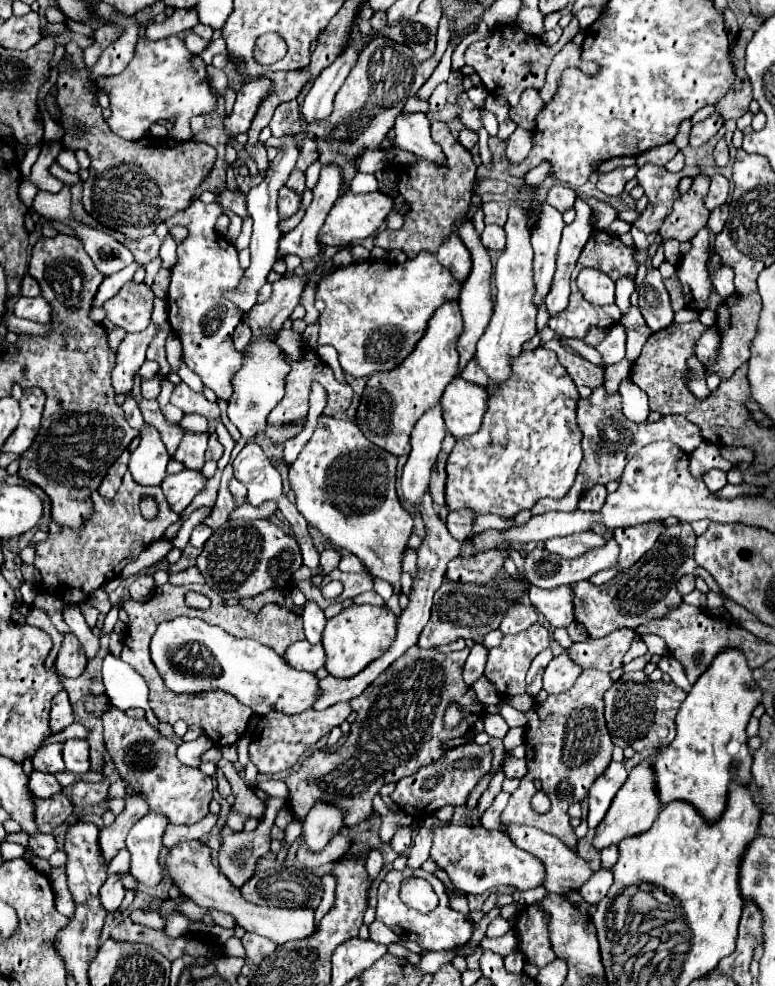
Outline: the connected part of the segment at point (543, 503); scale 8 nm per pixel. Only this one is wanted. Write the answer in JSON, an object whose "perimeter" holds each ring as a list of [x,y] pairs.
{"perimeter":[[[604,386],[596,388],[590,398],[578,402],[578,426],[584,434],[582,438],[582,450],[584,450],[584,460],[578,468],[576,480],[568,494],[560,500],[554,498],[544,498],[532,506],[532,514],[544,514],[550,510],[562,510],[562,512],[574,512],[578,508],[578,500],[596,484],[608,484],[610,480],[620,478],[626,462],[646,444],[656,442],[656,440],[670,440],[676,446],[680,446],[684,452],[696,450],[704,440],[700,438],[700,430],[692,426],[684,416],[662,416],[654,424],[634,424],[622,414],[620,406],[620,394],[616,392],[614,396],[606,396]]]}

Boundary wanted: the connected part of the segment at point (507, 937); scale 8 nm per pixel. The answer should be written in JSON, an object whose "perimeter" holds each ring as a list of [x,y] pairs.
{"perimeter":[[[510,930],[510,932],[506,932],[502,938],[484,938],[480,946],[482,946],[484,950],[494,950],[494,952],[500,954],[500,956],[508,956],[510,952],[514,952],[514,950],[518,948],[518,940],[516,940],[514,934],[516,934],[516,932]]]}

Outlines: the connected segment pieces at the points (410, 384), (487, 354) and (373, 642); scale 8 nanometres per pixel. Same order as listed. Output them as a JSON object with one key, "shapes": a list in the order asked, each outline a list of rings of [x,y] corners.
{"shapes":[[[[446,302],[428,322],[428,330],[416,350],[400,366],[370,376],[356,410],[356,426],[372,444],[394,456],[410,454],[410,432],[416,420],[432,402],[442,398],[452,374],[456,374],[456,334],[460,334],[460,308],[458,302]]],[[[522,202],[510,206],[508,222],[504,226],[508,244],[498,258],[494,278],[496,278],[496,302],[492,320],[482,334],[476,350],[476,364],[488,374],[490,386],[500,386],[510,376],[510,360],[522,352],[522,344],[536,334],[536,306],[532,306],[532,246],[530,230],[526,226],[528,212]]],[[[350,606],[344,608],[338,616],[330,618],[324,634],[322,634],[322,646],[326,652],[326,670],[334,678],[352,678],[360,670],[364,670],[372,660],[382,656],[388,646],[392,644],[392,638],[396,636],[396,616],[386,606]]]]}

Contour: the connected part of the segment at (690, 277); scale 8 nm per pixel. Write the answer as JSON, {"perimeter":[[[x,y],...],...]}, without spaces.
{"perimeter":[[[704,226],[692,240],[692,250],[682,256],[678,266],[678,280],[682,286],[682,294],[686,300],[686,308],[702,312],[706,308],[708,296],[712,292],[710,278],[704,266],[704,246],[710,242],[710,230]]]}

